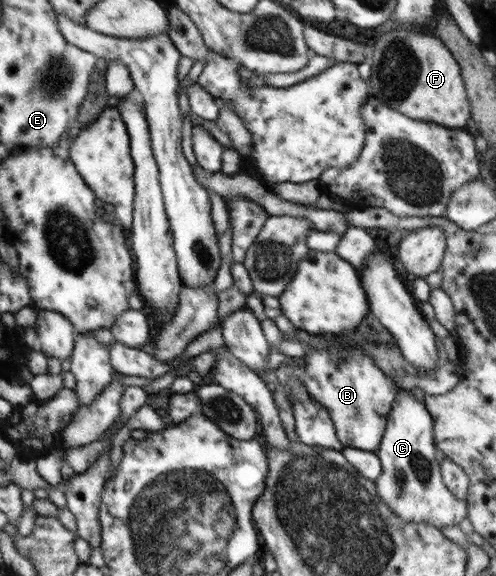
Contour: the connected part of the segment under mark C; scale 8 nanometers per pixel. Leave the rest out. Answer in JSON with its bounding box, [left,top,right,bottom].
[375,389,467,528]

